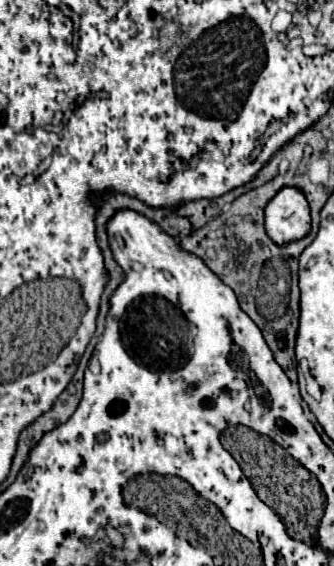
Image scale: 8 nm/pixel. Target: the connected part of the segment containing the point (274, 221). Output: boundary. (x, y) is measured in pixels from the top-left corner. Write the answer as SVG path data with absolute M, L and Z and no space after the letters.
M295 187L281 189L265 207L265 229L277 245L293 243L309 233L311 217L303 193Z

